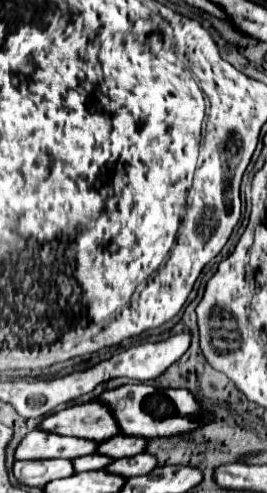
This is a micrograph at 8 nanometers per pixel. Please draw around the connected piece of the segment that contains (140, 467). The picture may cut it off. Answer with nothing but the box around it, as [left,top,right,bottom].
[106,453,158,477]

